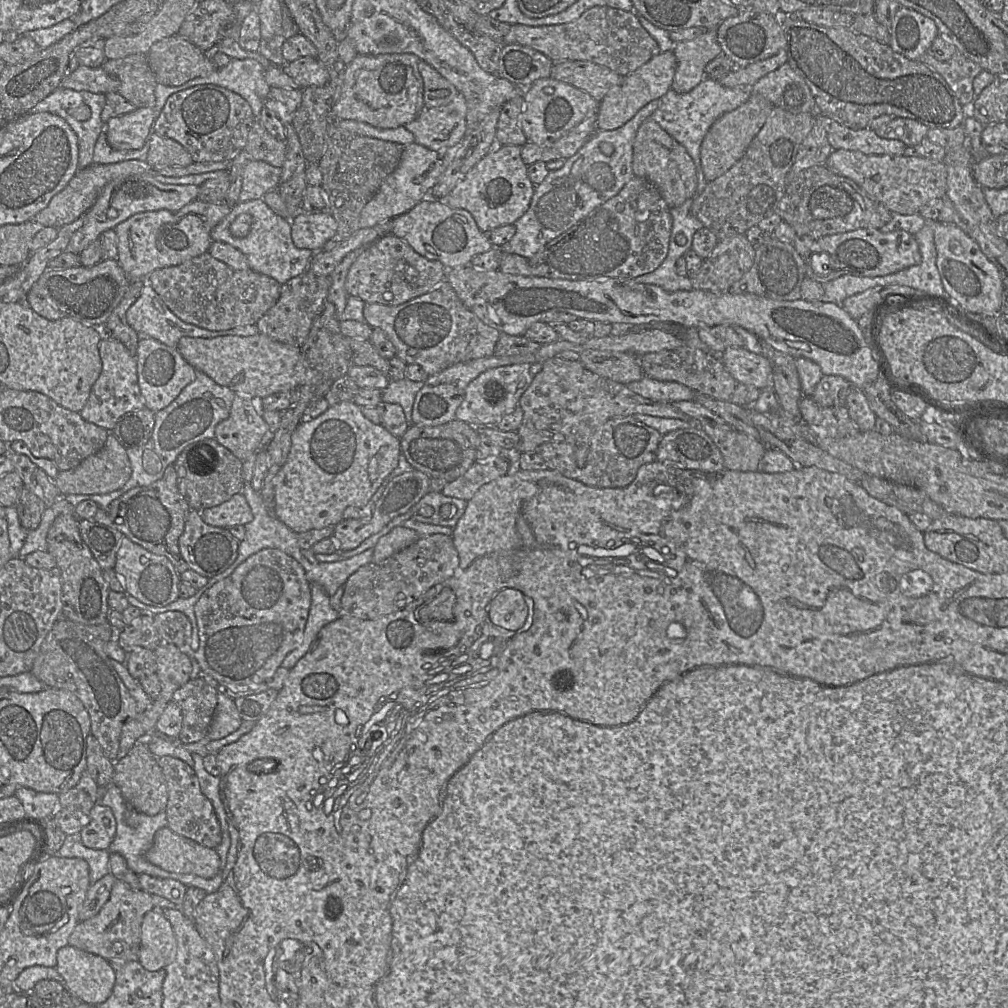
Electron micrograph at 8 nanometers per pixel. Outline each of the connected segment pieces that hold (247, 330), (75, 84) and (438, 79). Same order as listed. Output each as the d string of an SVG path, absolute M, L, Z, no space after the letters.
M144 280L144 286L140 297L128 309L126 320L128 324L138 333L140 337L150 337L169 347L177 346L183 337L215 338L219 336L253 336L259 333L256 325L237 327L229 330L210 331L188 324L180 320L165 304L162 298L154 291L151 284Z
M79 66L76 70L68 72L60 83L62 88L96 94L117 92L119 85L119 80L107 74L101 67L86 66Z
M420 61L418 70L423 79L425 108L446 105L457 95L456 87L427 62Z

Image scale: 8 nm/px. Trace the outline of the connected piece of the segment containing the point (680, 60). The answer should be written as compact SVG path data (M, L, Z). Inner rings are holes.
M716 28L707 29L693 40L676 42L671 50L677 59L671 89L680 94L696 87L706 77L706 65L722 54Z

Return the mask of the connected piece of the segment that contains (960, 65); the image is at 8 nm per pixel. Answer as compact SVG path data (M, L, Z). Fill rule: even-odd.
M928 51L920 57L919 61L943 77L962 106L971 106L973 80L982 71L978 64L966 58L959 51L956 51L946 61L937 60L931 51Z

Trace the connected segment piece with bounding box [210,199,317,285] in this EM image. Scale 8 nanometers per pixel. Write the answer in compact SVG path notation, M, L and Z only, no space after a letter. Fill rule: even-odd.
M263 199L237 202L232 205L230 213L211 230L210 236L213 241L227 243L241 251L252 270L275 279L281 285L306 272L314 252L317 252L297 248L291 236L290 219L276 214ZM244 213L252 217L251 229L246 237L238 238L231 234L230 226L237 216Z

